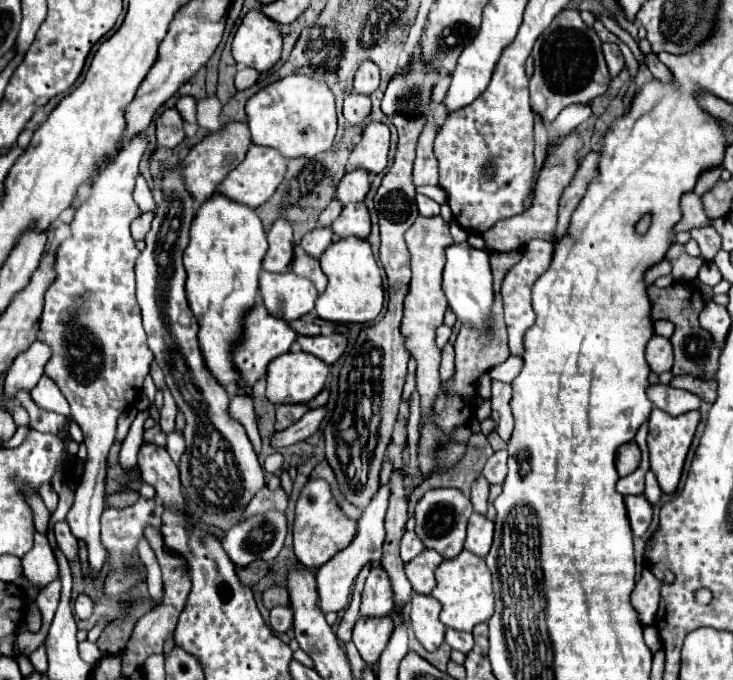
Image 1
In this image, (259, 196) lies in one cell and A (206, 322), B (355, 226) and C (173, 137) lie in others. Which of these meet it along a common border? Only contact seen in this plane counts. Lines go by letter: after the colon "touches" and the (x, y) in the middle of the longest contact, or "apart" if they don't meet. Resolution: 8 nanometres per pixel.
A: touches (235, 202)
B: apart
C: apart

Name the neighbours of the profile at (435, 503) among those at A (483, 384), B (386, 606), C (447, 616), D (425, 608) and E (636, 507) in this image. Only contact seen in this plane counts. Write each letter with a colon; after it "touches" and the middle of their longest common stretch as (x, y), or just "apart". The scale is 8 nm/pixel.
A: apart
B: apart
C: touches (455, 556)
D: apart
E: apart

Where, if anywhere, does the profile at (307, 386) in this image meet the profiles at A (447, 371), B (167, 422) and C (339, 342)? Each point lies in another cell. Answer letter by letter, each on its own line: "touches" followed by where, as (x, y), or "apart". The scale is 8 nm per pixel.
A: apart
B: apart
C: touches (317, 357)

